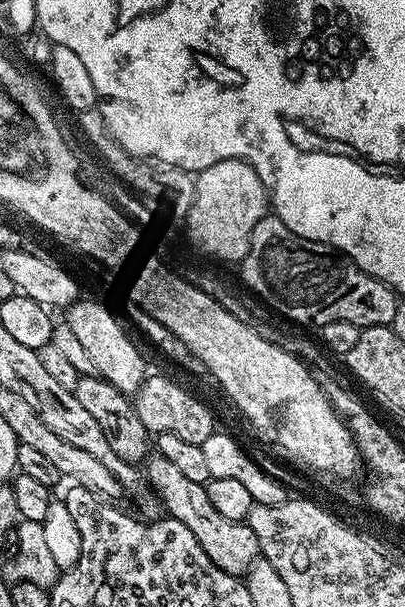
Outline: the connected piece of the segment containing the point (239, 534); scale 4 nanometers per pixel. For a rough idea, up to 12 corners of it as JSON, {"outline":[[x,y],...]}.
{"outline":[[167,457],[143,467],[168,518],[183,521],[203,553],[244,577],[261,550],[248,522],[211,505],[205,484]]}

